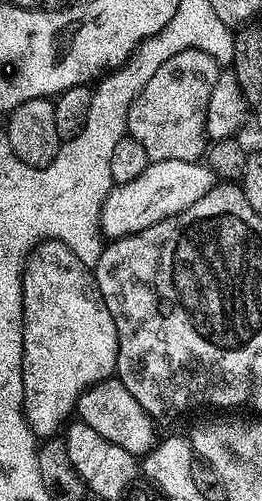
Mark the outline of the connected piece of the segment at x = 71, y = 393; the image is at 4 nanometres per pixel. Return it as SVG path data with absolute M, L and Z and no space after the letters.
M44 240L29 250L21 269L21 334L25 423L38 438L49 439L56 434L57 425L59 429L66 424L81 392L114 376L117 367L117 332L111 311L105 309L90 266L74 255L66 242Z

